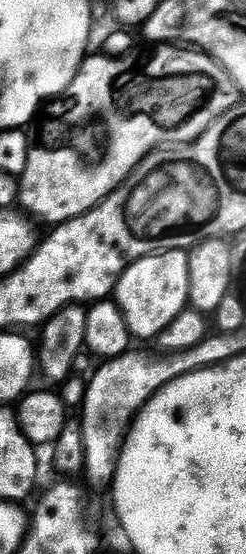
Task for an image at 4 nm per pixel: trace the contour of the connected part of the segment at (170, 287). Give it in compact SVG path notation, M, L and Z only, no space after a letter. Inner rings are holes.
M160 252L135 261L117 281L115 303L125 319L130 337L156 341L157 335L190 307L189 252Z

